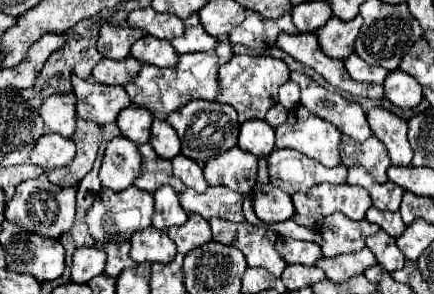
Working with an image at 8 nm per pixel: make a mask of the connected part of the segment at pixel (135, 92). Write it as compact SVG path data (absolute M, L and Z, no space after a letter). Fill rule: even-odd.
M224 36L224 38L220 38L220 44L214 50L182 54L176 68L156 68L152 64L144 64L140 74L136 76L136 80L124 88L134 104L148 108L156 118L164 120L168 116L168 112L184 106L186 102L190 102L194 98L216 100L216 96L220 94L220 86L216 80L218 68L222 64L226 64L230 58L232 58L230 40L228 40L228 36Z

